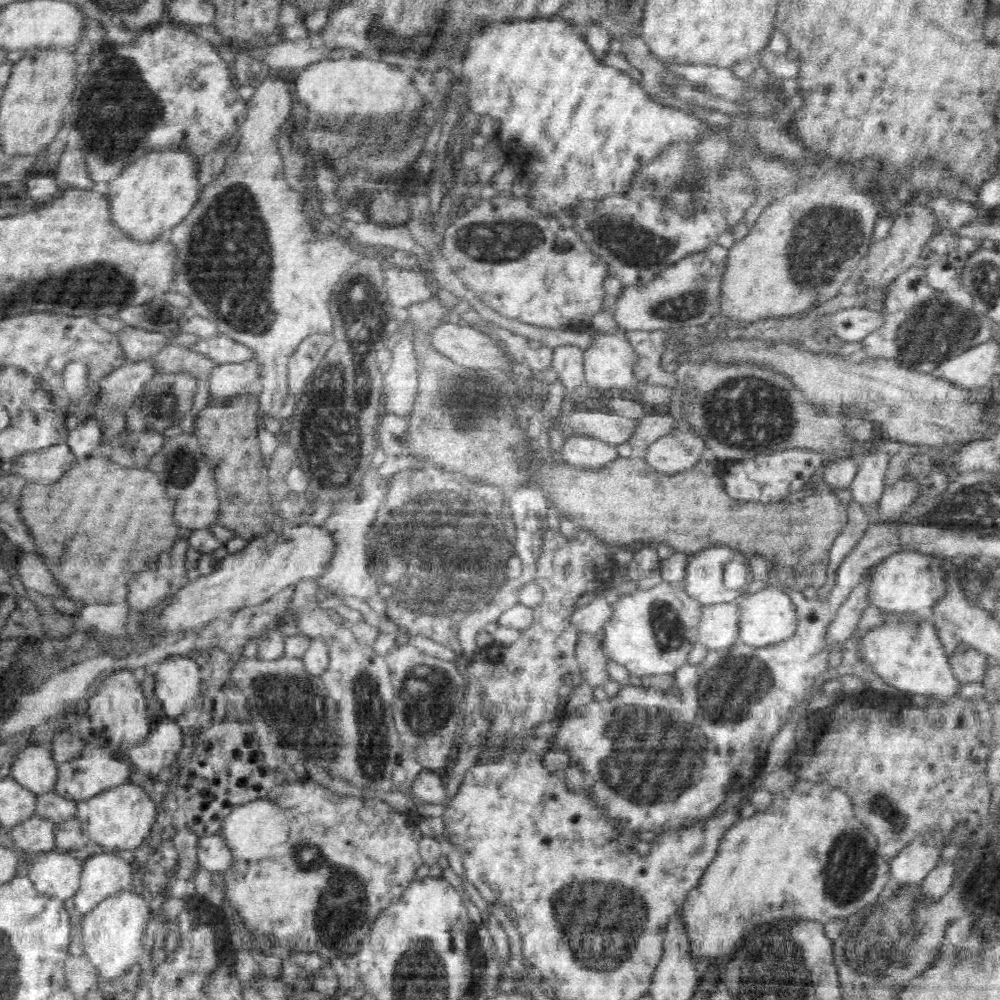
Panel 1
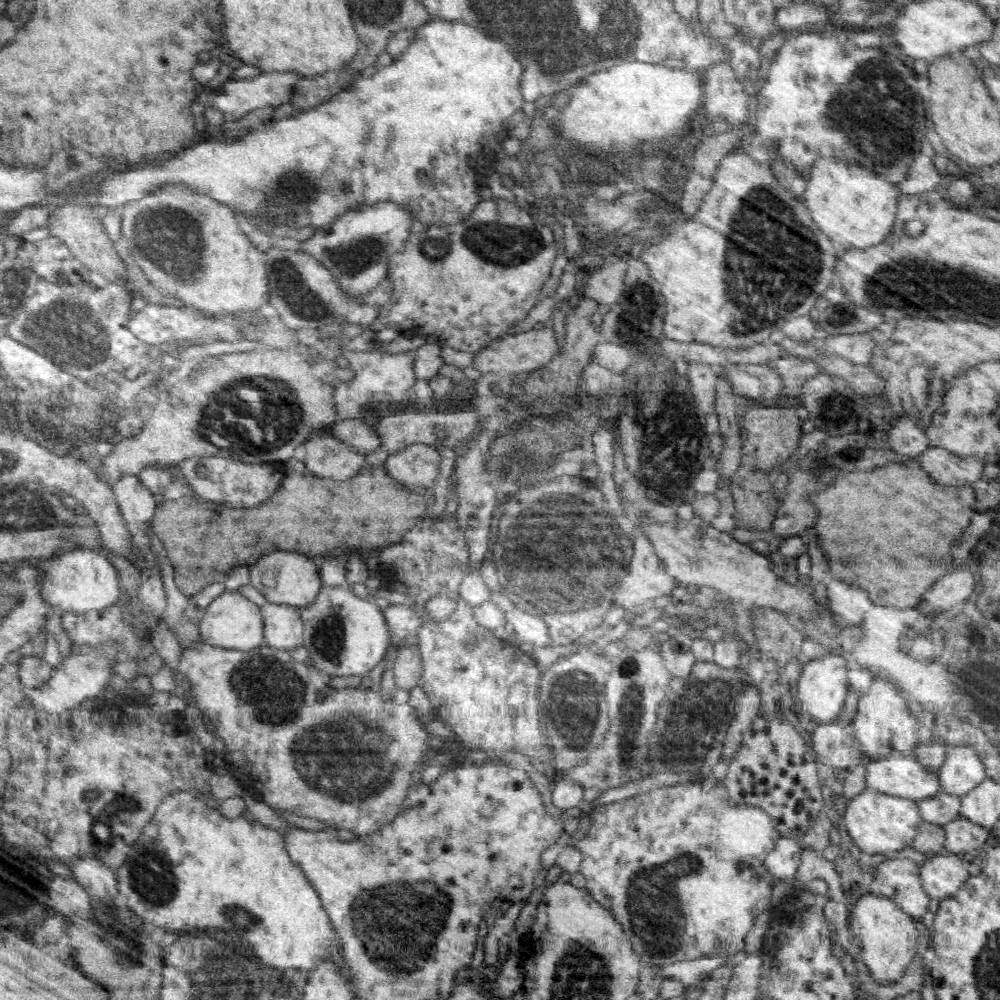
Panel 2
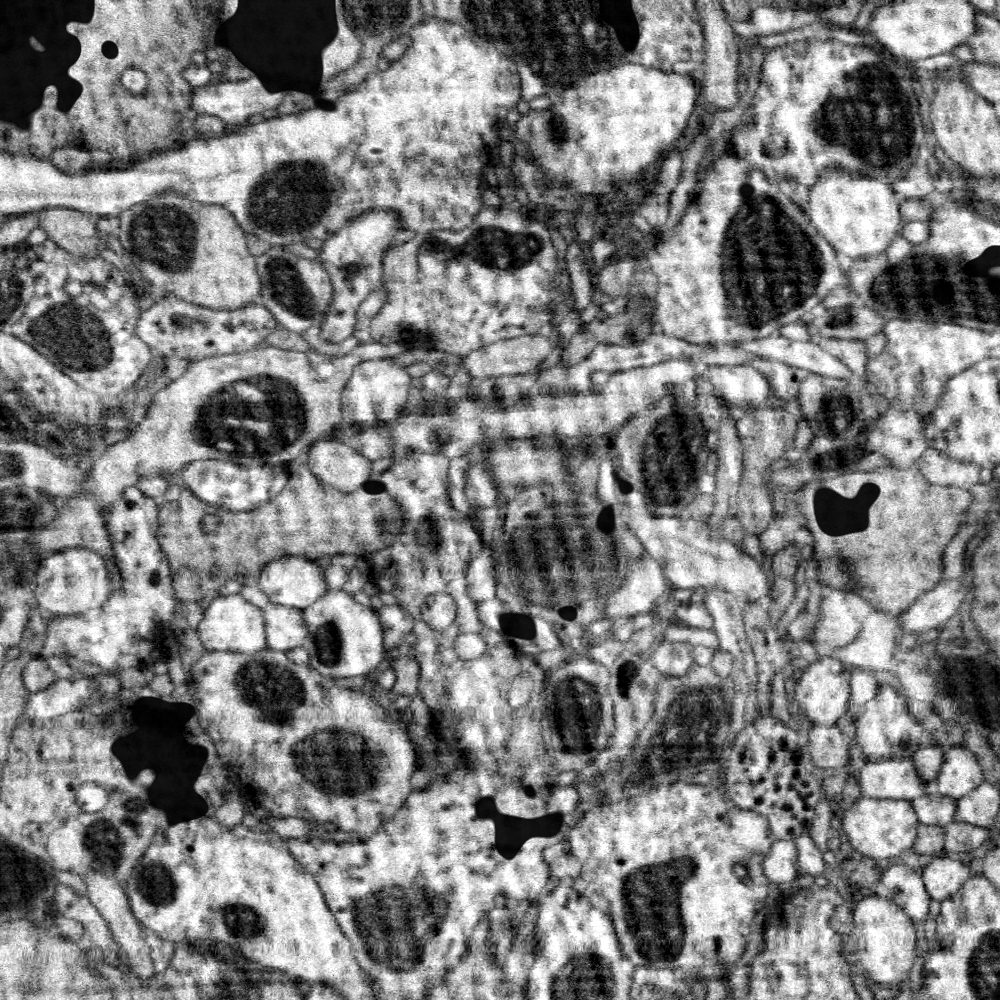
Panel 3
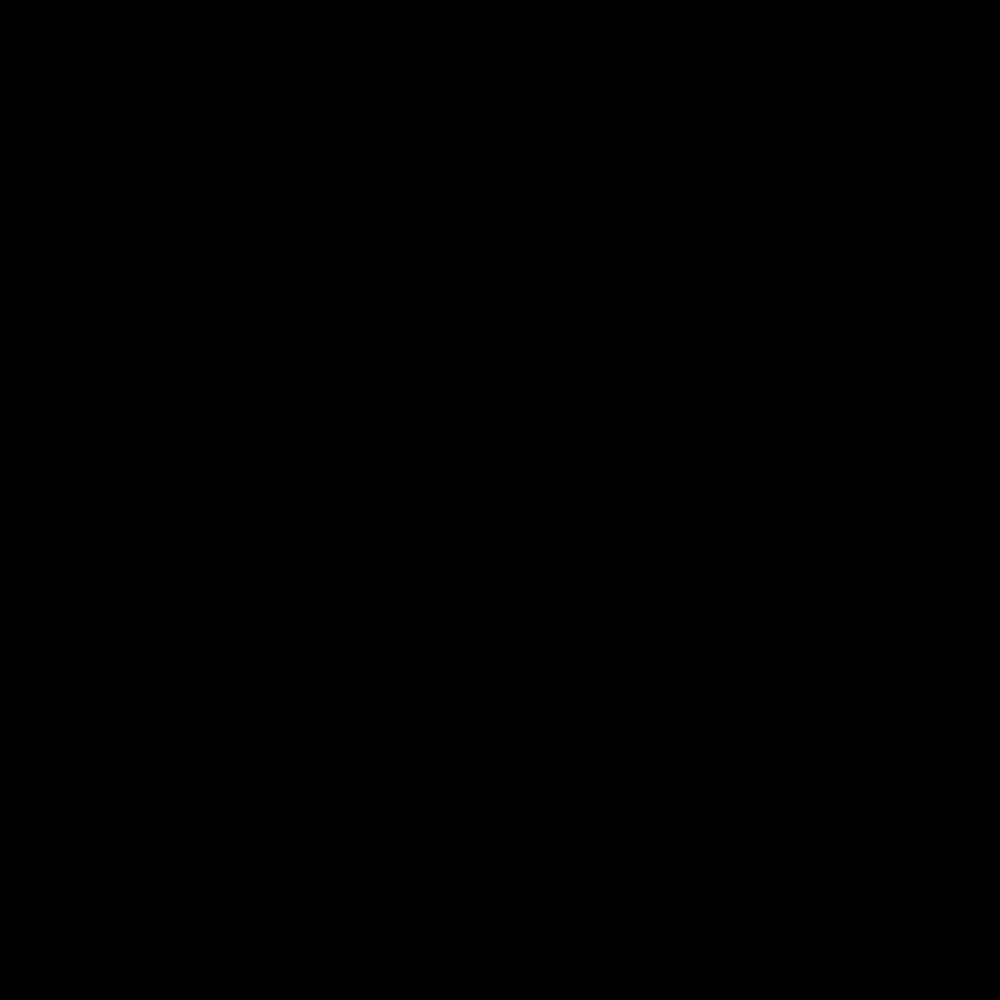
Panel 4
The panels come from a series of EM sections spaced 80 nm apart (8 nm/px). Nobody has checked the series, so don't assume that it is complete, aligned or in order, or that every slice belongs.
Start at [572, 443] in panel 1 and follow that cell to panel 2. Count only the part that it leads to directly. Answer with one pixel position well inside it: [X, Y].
[418, 468]

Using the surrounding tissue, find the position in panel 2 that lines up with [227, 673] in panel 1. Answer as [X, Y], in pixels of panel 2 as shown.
[772, 673]

